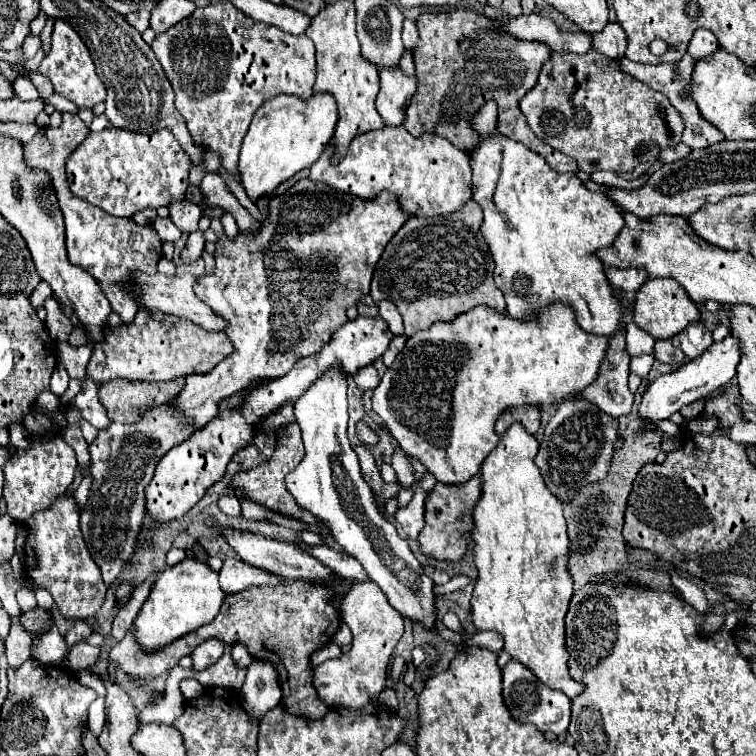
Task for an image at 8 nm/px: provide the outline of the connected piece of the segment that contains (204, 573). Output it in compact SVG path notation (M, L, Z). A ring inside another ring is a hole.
M184 559L174 567L166 567L152 585L152 591L142 605L138 619L134 623L136 639L146 651L160 649L174 639L208 625L220 611L224 601L224 591L218 585L218 573L198 559Z

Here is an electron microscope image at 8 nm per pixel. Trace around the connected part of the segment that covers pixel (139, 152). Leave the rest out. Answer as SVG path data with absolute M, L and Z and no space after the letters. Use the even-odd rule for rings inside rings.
M108 127L100 133L90 133L66 161L66 175L72 193L116 217L130 217L142 209L158 209L170 201L184 199L184 193L188 189L188 169L188 155L182 151L174 135L166 129L152 135L140 135Z

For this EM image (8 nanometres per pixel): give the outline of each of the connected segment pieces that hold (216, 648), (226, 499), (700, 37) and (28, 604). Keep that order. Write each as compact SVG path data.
M204 641L204 645L198 645L192 651L192 669L194 671L204 671L210 665L214 665L220 659L224 643L222 641Z
M222 495L218 501L218 507L226 513L226 515L240 515L240 499L236 495Z
M696 29L688 43L688 53L696 61L700 61L700 57L708 57L716 53L716 49L718 49L718 41L714 33L710 33L708 29Z
M26 587L18 589L16 591L16 597L18 597L18 603L20 603L20 609L22 611L28 611L28 609L34 609L36 607L36 599L34 599L34 593Z

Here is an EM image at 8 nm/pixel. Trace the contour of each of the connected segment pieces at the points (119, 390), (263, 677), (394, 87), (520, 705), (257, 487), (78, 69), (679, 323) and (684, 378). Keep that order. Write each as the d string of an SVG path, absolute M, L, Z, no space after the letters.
M112 379L100 385L100 401L108 411L110 421L132 423L140 421L140 413L144 409L152 409L152 405L164 405L164 401L172 401L176 393L184 387L186 379L160 383L144 383L144 381L120 381Z
M252 661L248 665L248 675L244 681L244 687L240 689L242 705L244 709L254 717L260 719L266 711L274 709L280 703L282 689L280 689L280 677L276 677L278 671L268 665L268 661Z
M378 69L380 73L380 93L376 99L376 111L382 115L386 125L402 125L404 111L416 93L416 77L396 69Z
M510 661L504 671L502 671L502 697L512 713L512 719L518 723L532 723L536 725L542 733L550 731L556 735L564 735L568 725L570 725L570 707L568 707L568 697L560 691L548 689L544 683L538 681L536 675L532 675L522 663Z
M296 423L288 425L280 435L278 435L278 443L276 443L276 451L272 455L272 459L260 467L254 467L250 471L244 471L244 473L236 473L234 479L232 479L232 487L238 487L238 489L244 489L250 499L254 499L256 503L262 503L274 511L280 511L284 515L292 515L292 517L298 517L306 523L316 523L316 519L310 515L310 513L304 513L304 509L300 509L296 505L296 501L292 499L292 495L286 491L284 487L284 477L304 459L304 445L302 445L302 437L300 437L300 427Z
M60 19L54 23L52 47L50 47L48 55L42 59L38 73L42 73L46 79L50 79L50 83L54 85L54 93L68 97L82 109L94 109L106 97L104 83L98 79L98 75L94 71L94 63L90 59L90 53L88 53L84 41L68 23L64 23Z
M648 279L634 297L634 323L650 333L654 339L672 339L676 333L686 329L690 323L700 321L698 305L680 289L678 281L672 279Z
M726 337L720 343L712 343L700 357L680 365L676 371L660 375L658 379L654 379L648 389L642 395L642 403L640 403L640 417L644 421L644 429L648 431L656 421L660 419L668 419L672 413L680 411L684 405L690 405L696 399L708 397L712 391L724 387L726 383L730 383L730 379L736 373L736 365L738 365L740 353L738 353L738 343L734 337Z

